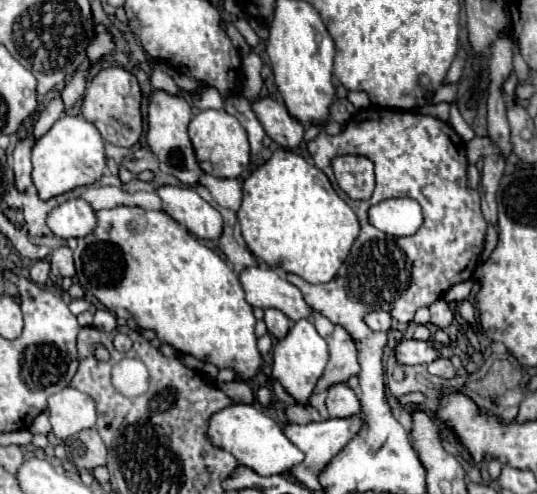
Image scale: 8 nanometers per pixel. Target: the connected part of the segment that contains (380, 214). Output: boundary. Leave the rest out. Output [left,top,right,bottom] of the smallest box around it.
[370,198,422,236]

